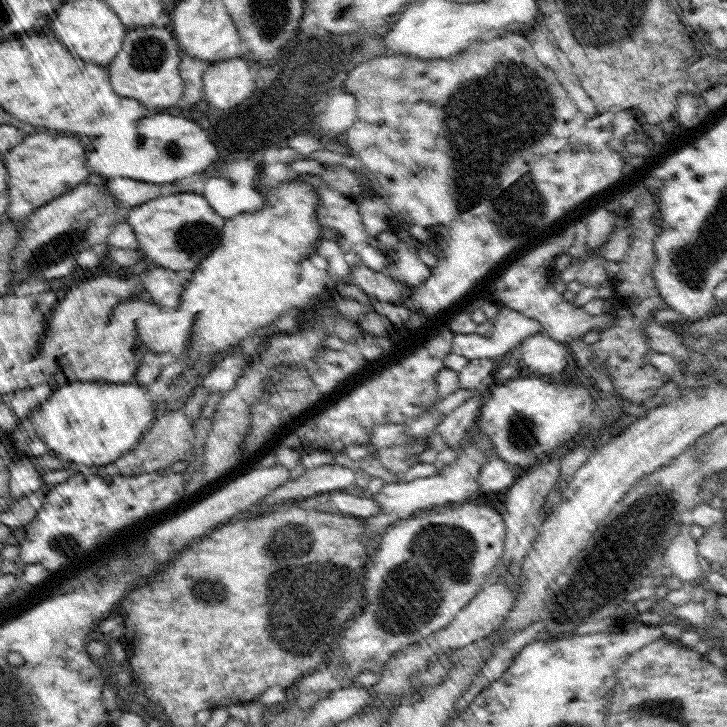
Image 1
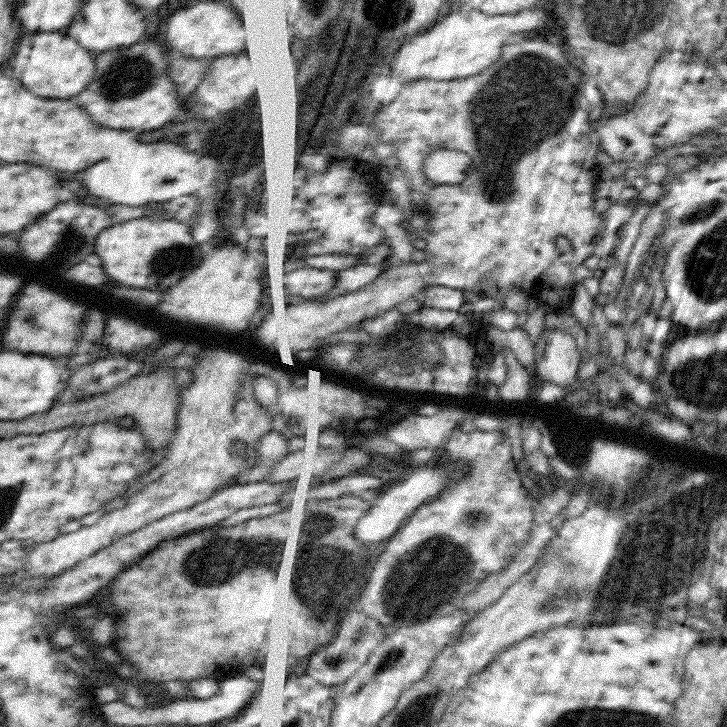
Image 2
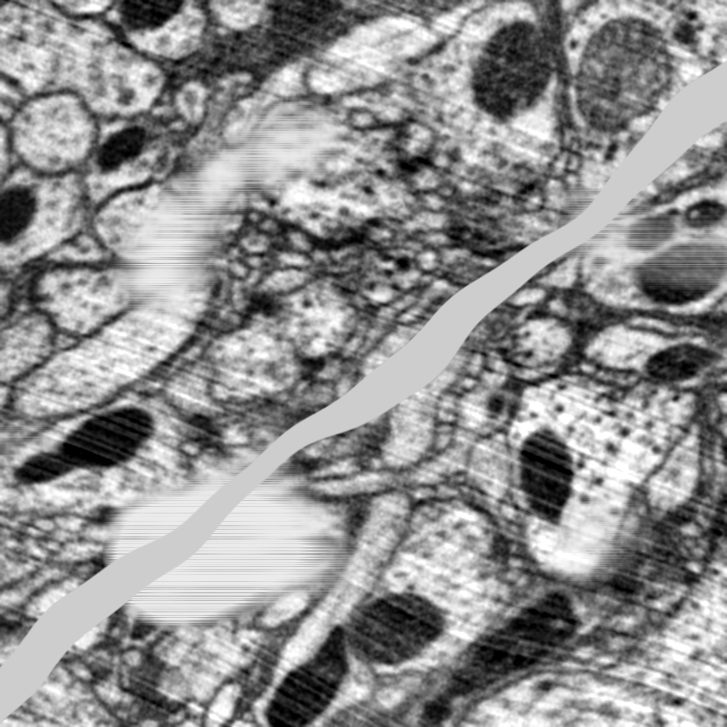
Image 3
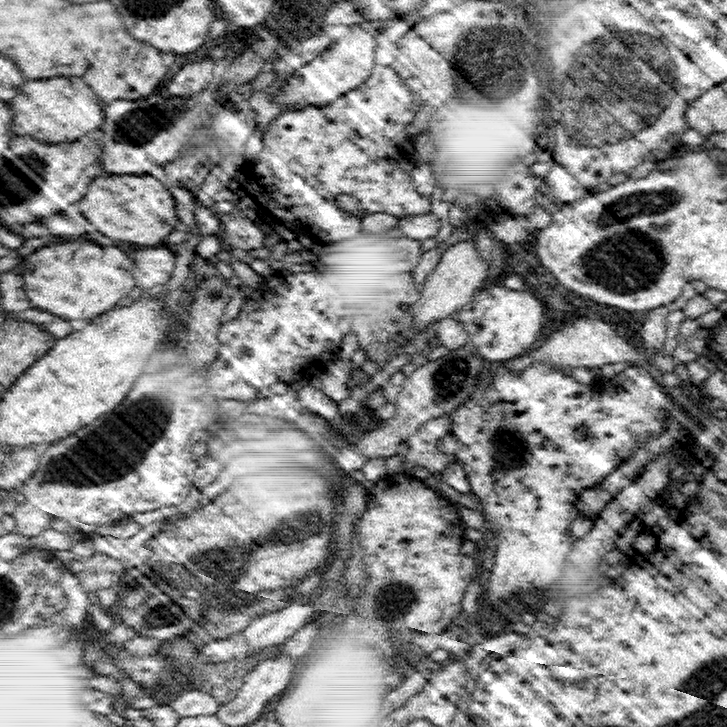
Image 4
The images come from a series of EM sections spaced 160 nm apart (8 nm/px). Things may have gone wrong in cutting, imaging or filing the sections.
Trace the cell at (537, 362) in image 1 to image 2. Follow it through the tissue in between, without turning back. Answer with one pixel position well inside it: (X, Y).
(558, 356)

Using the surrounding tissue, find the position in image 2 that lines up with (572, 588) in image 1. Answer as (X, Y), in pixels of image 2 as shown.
(611, 591)

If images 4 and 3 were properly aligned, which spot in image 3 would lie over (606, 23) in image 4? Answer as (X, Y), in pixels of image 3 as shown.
(608, 12)

